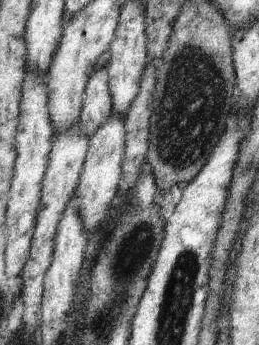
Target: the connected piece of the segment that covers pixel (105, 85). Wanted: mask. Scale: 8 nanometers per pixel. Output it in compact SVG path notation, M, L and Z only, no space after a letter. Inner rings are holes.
M107 51L104 56L97 61L96 68L93 69L91 80L86 89L86 99L82 109L80 123L85 129L85 133L91 138L105 121L109 120L113 114L113 95L111 85L109 85L112 54Z

